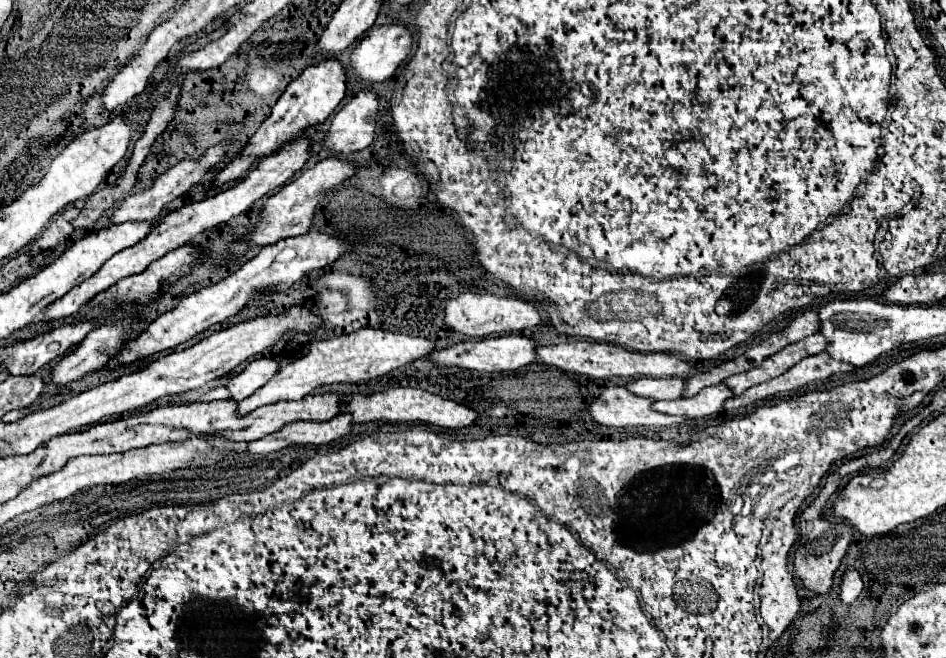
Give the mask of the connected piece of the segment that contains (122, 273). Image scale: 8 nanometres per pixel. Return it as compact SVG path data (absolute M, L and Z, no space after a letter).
M302 136L298 138L296 142L284 146L284 150L278 150L276 154L272 156L266 156L260 160L260 164L242 180L238 182L236 186L212 196L212 198L206 198L202 202L194 202L194 204L186 204L182 206L180 210L172 210L168 212L166 216L160 216L156 226L148 232L146 238L142 238L138 244L130 246L130 248L124 248L120 250L118 254L114 254L94 276L90 276L86 282L82 282L80 286L72 288L66 296L62 296L58 302L50 304L48 310L42 314L42 320L54 320L54 318L64 318L64 316L72 316L76 314L82 306L86 306L90 302L90 298L94 298L98 292L102 290L108 290L112 284L116 284L118 280L126 278L126 276L132 276L132 274L138 274L142 272L148 264L152 264L154 260L162 258L164 254L168 254L170 250L176 250L180 246L184 246L186 242L194 240L198 234L210 230L210 228L216 228L224 222L228 222L230 218L246 212L252 202L256 202L258 198L266 196L268 192L276 190L278 186L286 184L294 172L298 172L304 164L306 164L306 158L308 158L308 148L310 148L310 140L308 136Z

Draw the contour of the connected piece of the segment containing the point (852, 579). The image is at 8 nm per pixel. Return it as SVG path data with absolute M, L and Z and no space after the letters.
M846 570L844 576L842 576L842 580L840 580L840 594L838 594L840 600L844 604L852 604L860 596L862 586L864 584L860 580L860 574L856 570Z

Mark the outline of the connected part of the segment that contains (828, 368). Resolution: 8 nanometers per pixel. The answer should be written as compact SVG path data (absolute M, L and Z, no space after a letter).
M824 352L814 354L814 356L806 356L798 364L794 364L790 370L786 370L784 374L772 378L770 382L756 384L752 388L748 388L746 394L728 398L724 402L724 410L742 408L742 406L754 404L756 400L764 400L768 396L774 396L774 394L786 394L786 392L792 392L800 386L808 386L818 380L826 380L828 376L832 376L836 372L850 372L852 368L854 366L850 366L846 362L838 362Z

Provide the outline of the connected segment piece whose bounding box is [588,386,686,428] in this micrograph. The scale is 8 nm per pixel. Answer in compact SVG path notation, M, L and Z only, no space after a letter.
M610 386L604 388L604 392L590 402L590 416L594 422L602 426L650 426L650 428L662 428L670 424L686 422L686 418L660 414L650 408L652 400L642 398L636 394L630 394L622 386Z

